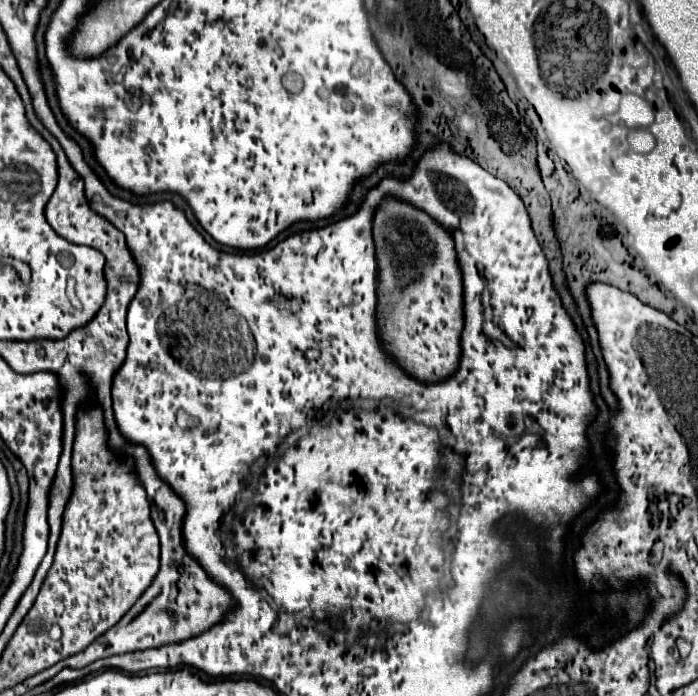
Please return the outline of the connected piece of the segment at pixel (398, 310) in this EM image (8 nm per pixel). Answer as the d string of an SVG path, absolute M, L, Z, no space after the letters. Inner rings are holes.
M382 202L374 218L376 258L380 260L380 334L400 366L424 380L444 380L460 360L462 288L456 252L448 232L430 216L404 202Z

